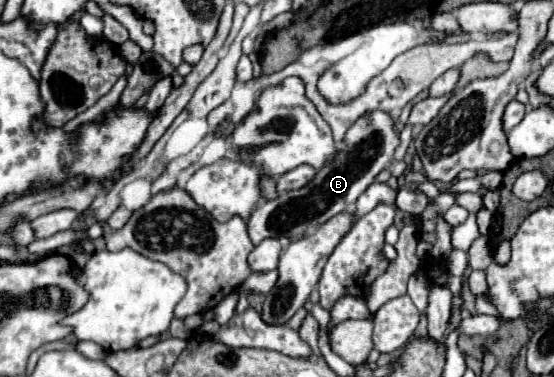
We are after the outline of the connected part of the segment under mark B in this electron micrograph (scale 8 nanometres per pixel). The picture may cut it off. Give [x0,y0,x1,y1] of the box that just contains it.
[248,110,400,244]

